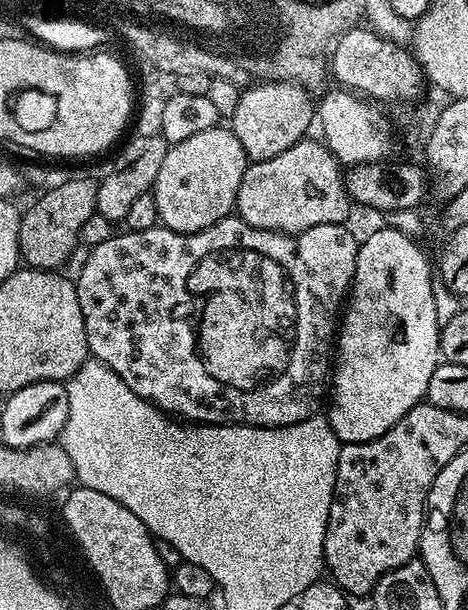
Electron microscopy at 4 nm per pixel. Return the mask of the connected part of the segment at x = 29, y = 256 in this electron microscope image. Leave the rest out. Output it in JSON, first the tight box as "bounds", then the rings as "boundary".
{"bounds":[19,176,98,270],"boundary":[[[75,176],[64,178],[59,186],[55,189],[49,189],[42,193],[43,196],[28,212],[24,211],[19,217],[19,251],[21,260],[28,268],[59,270],[62,264],[70,258],[75,252],[75,247],[80,247],[80,236],[82,227],[88,222],[90,216],[94,214],[97,206],[98,183],[87,176]]]}

